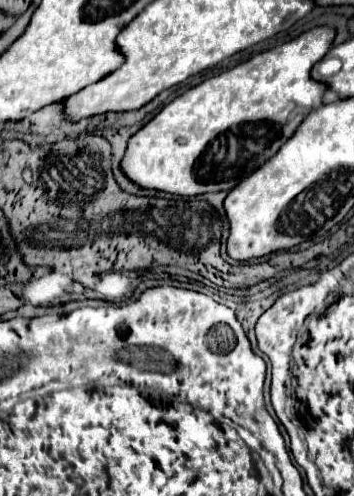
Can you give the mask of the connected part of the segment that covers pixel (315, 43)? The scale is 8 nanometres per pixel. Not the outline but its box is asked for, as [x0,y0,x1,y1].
[121,25,335,197]

